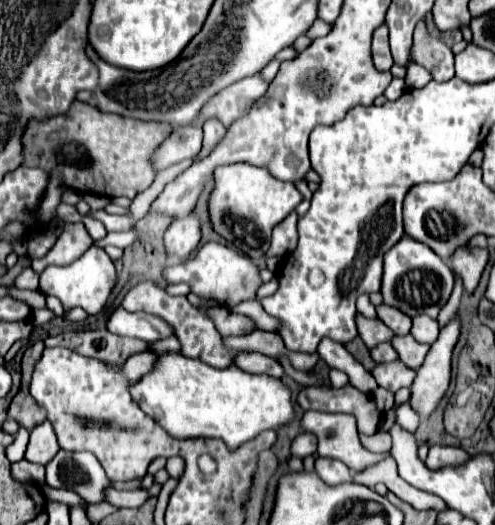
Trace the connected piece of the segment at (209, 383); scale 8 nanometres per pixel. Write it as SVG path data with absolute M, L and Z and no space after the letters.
M178 352L158 354L154 368L130 386L138 406L174 438L222 438L230 448L268 428L280 428L294 416L290 390L272 376L250 374L236 366L212 368Z

